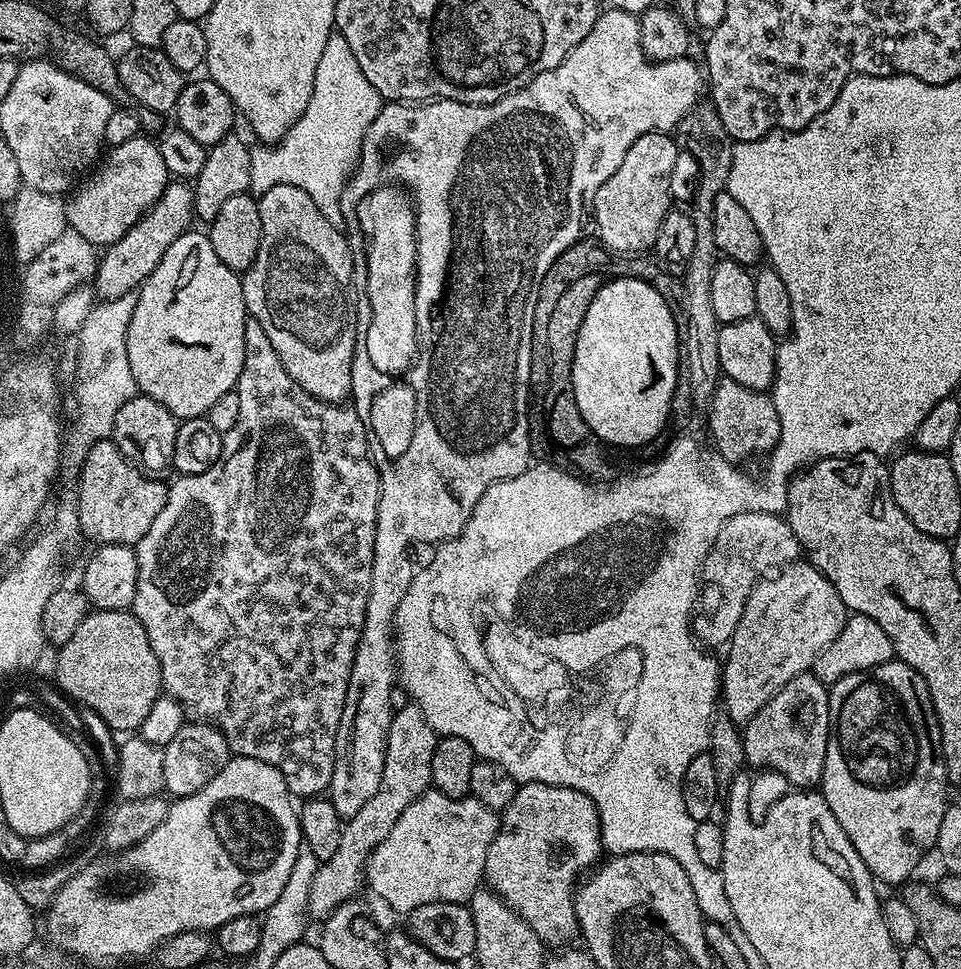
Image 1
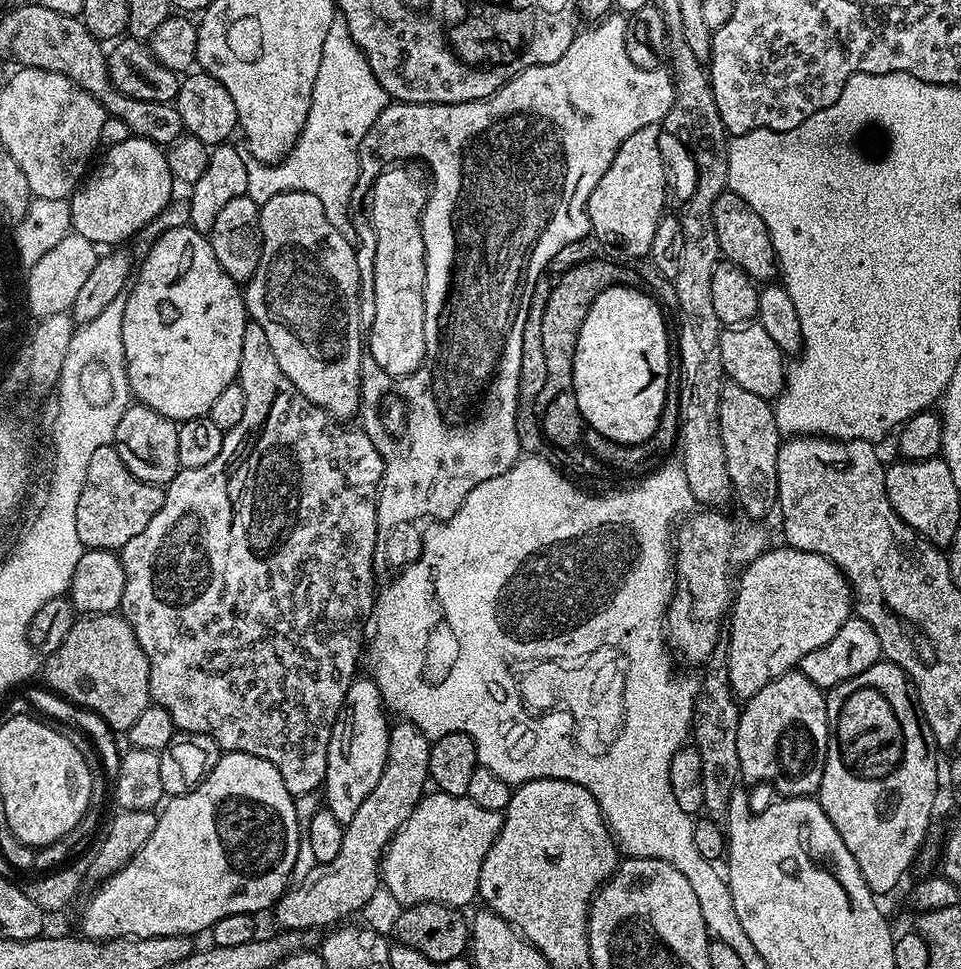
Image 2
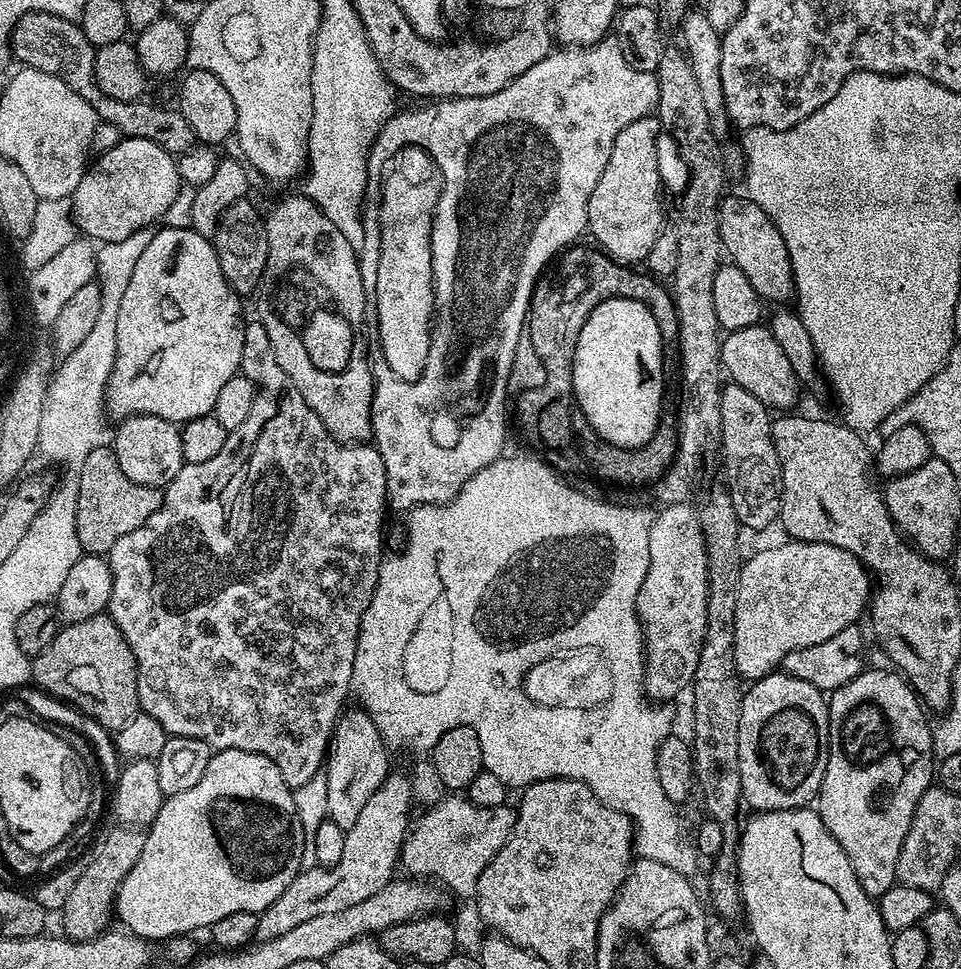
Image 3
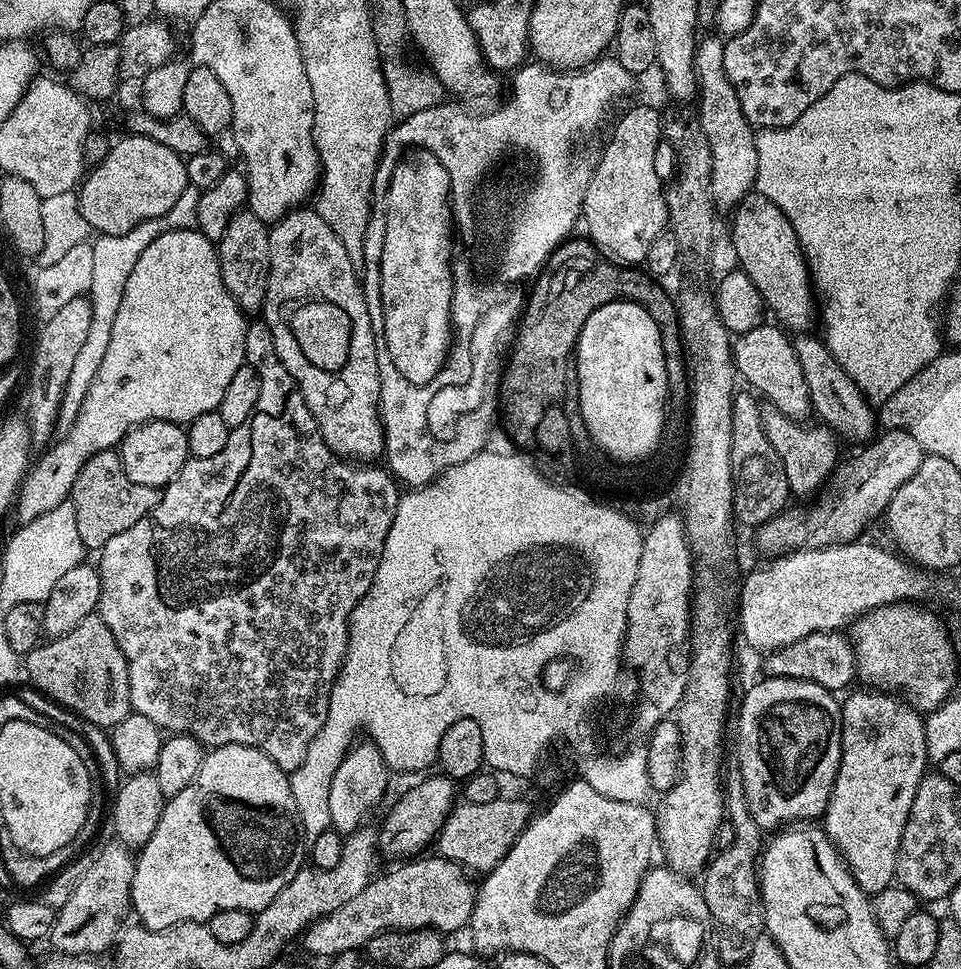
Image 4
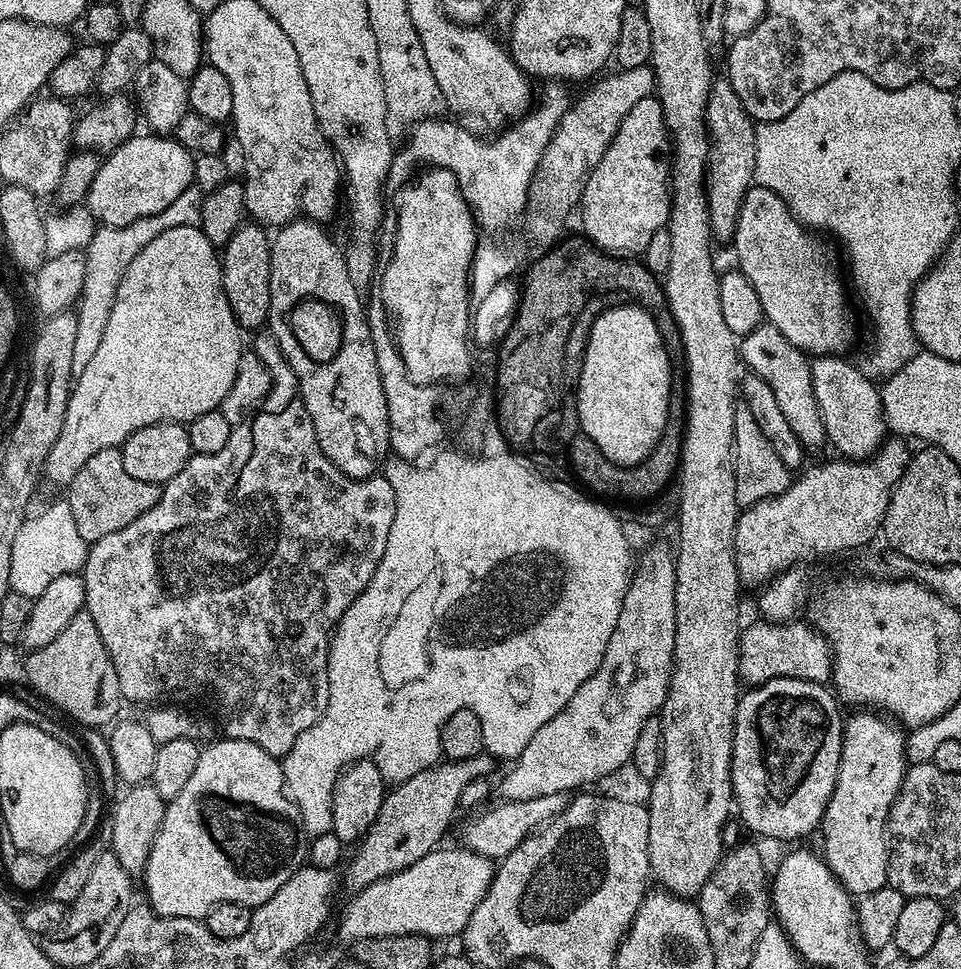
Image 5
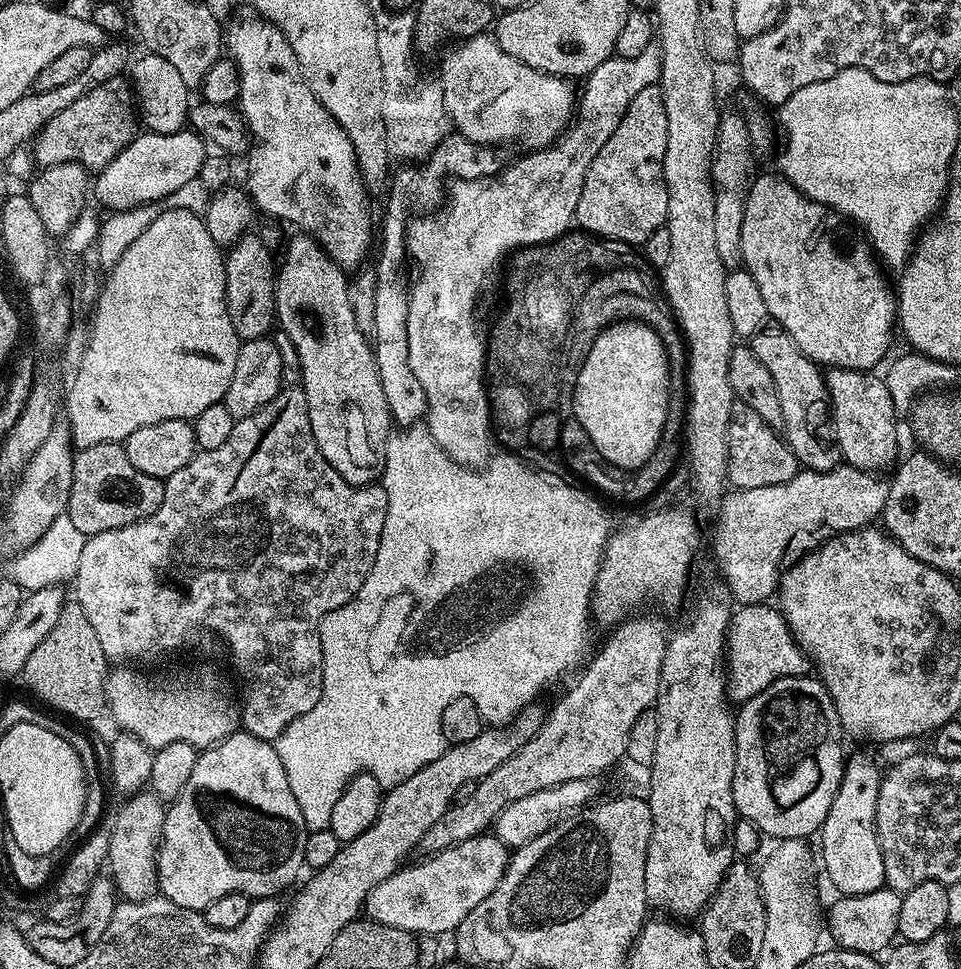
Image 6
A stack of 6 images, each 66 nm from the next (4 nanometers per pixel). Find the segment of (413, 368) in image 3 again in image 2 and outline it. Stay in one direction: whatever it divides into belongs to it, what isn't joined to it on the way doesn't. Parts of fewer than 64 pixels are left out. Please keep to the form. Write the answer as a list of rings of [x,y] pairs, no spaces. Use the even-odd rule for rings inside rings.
[[[400,162],[395,166],[396,168],[388,168],[384,173],[381,174],[380,177],[377,178],[376,181],[372,184],[372,205],[368,208],[368,220],[372,223],[372,240],[376,245],[372,248],[372,296],[370,296],[370,302],[374,306],[374,322],[367,328],[366,330],[366,352],[367,355],[372,356],[374,358],[374,362],[378,362],[378,366],[382,370],[386,370],[387,372],[391,372],[395,374],[397,377],[401,376],[409,376],[414,370],[418,370],[418,366],[422,362],[422,358],[424,357],[424,350],[426,348],[426,340],[424,338],[424,283],[426,282],[426,258],[424,257],[424,243],[422,242],[422,222],[420,221],[422,217],[424,217],[424,207],[426,206],[426,202],[428,201],[428,194],[430,191],[429,181],[426,179],[426,172],[423,167],[417,166],[412,162]]]

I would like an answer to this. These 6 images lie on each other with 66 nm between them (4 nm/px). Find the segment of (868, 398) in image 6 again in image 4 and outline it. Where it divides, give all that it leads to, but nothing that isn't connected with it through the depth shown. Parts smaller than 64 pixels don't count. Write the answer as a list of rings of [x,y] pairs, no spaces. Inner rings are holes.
[[[808,334],[797,335],[800,337],[795,337],[792,340],[792,345],[794,346],[794,354],[798,354],[798,363],[802,366],[802,374],[806,378],[806,390],[812,403],[812,412],[815,415],[820,415],[817,416],[819,423],[826,428],[831,428],[841,441],[871,441],[878,428],[878,416],[868,397],[844,373],[840,363],[833,358],[819,335],[804,335]]]

